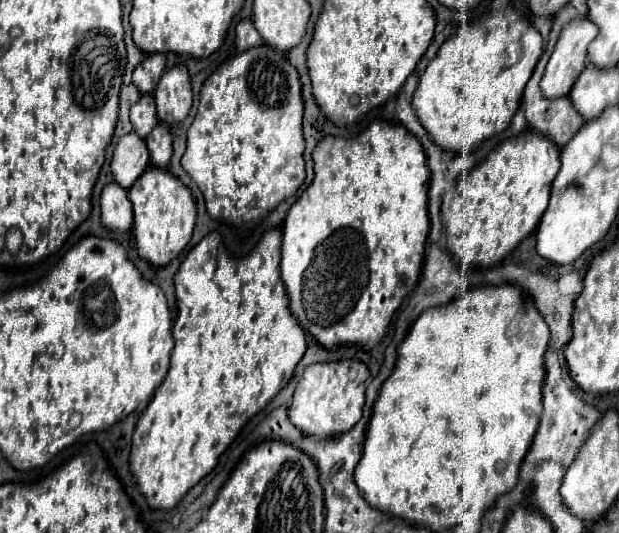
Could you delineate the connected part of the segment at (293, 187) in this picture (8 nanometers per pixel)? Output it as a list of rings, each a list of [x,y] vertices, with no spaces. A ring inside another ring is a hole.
[[[262,44],[256,46],[252,50],[246,50],[244,54],[238,54],[236,58],[224,62],[202,86],[200,92],[200,106],[198,106],[198,114],[192,122],[192,126],[188,128],[188,148],[182,156],[182,168],[188,172],[188,176],[194,180],[194,184],[202,190],[204,200],[206,200],[206,210],[212,218],[216,220],[226,220],[230,224],[252,224],[246,226],[246,230],[252,230],[254,226],[258,226],[282,200],[290,198],[292,194],[296,194],[296,190],[304,184],[306,178],[306,168],[304,168],[304,134],[302,134],[302,112],[304,112],[304,104],[302,104],[302,96],[300,96],[300,80],[298,80],[298,72],[296,68],[288,62],[286,54],[280,54],[276,50],[272,50],[270,46]]]

